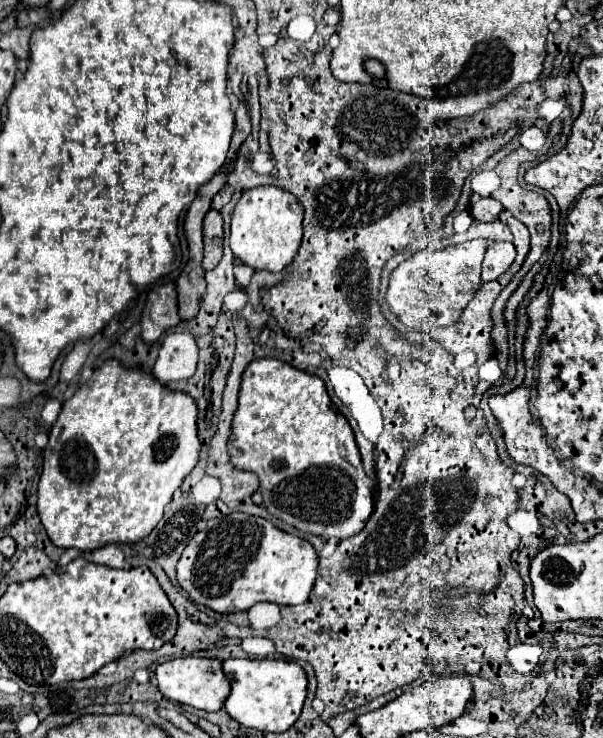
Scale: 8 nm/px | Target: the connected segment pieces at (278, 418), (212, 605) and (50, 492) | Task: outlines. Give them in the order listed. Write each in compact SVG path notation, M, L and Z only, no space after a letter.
M262 358L252 360L246 366L238 410L232 418L228 454L234 468L254 472L260 478L264 508L304 534L340 540L350 538L364 528L372 514L374 480L368 478L362 468L360 450L346 416L332 404L326 386L318 376L296 370L286 362Z
M234 512L224 518L208 520L206 530L200 530L188 542L176 568L178 568L178 584L190 594L192 602L202 604L220 614L234 614L248 610L258 602L274 602L280 606L296 606L306 602L316 580L318 554L314 552L312 544L294 534L282 532L268 520Z
M106 360L92 378L64 402L44 448L44 470L38 482L38 514L60 548L94 552L106 544L134 544L146 538L162 520L164 508L182 480L198 462L196 402L180 392L170 392L152 374L126 370L118 360Z

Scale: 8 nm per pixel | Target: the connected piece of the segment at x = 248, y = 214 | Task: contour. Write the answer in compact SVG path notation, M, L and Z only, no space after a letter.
M260 186L242 194L232 214L230 248L238 260L254 270L266 270L272 274L284 272L302 244L302 206L282 188Z

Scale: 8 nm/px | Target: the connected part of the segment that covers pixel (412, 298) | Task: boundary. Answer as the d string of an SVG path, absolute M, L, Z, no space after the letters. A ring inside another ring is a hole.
M478 238L450 246L442 252L422 250L414 254L410 260L402 262L390 276L388 304L392 312L408 328L414 328L418 332L426 332L432 326L454 324L482 284L480 272L488 246L490 246L488 240Z

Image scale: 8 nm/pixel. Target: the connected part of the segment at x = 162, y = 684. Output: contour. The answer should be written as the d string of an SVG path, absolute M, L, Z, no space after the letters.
M176 658L170 662L164 662L156 668L156 680L158 680L158 690L162 692L164 698L206 710L206 712L216 712L222 708L230 694L230 682L224 676L222 662L214 658Z

